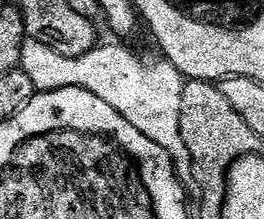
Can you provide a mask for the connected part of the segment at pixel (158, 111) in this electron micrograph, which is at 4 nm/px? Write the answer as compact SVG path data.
M25 39L24 49L20 58L20 67L30 74L30 82L40 92L53 92L59 88L81 88L90 90L106 106L114 106L134 130L146 134L150 142L154 142L163 152L168 154L180 180L181 186L187 190L189 201L195 202L198 190L194 182L194 170L190 162L190 150L186 150L186 142L182 142L182 90L186 78L169 60L143 60L136 52L123 48L123 43L101 43L94 50L82 54L78 58L66 58L50 46L42 46L42 42Z

